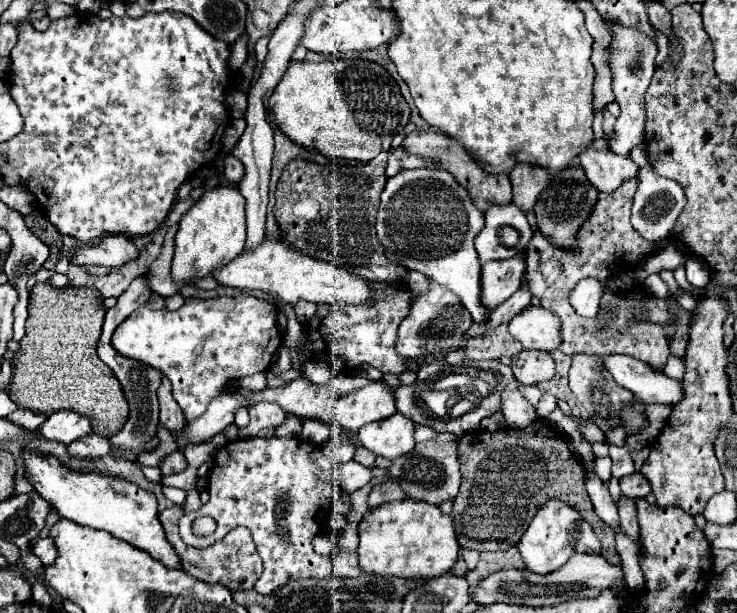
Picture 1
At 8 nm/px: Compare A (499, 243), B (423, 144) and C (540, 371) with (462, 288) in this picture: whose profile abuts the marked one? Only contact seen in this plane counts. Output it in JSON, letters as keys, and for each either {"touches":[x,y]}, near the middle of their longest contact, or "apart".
{"A":{"touches":[474,240]},"B":{"touches":[463,186]},"C":"apart"}

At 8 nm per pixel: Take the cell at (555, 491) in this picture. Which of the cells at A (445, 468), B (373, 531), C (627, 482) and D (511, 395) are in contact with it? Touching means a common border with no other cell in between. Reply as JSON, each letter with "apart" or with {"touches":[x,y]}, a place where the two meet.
{"A":{"touches":[460,468]},"B":{"touches":[454,531]},"C":"apart","D":{"touches":[522,428]}}

